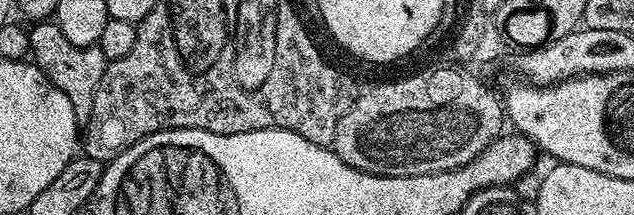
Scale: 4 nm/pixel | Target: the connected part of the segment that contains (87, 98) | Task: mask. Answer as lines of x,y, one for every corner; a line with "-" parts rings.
55,22
33,23
28,28
28,37
31,63
40,68
50,83
58,86
62,94
66,94
66,98
70,98
70,106
74,106
77,125
87,125
90,110
94,106
94,94
98,90
98,82
102,82
102,74
109,60
102,54
99,46
91,48
74,46
74,42
67,40
62,35
62,30
58,30

